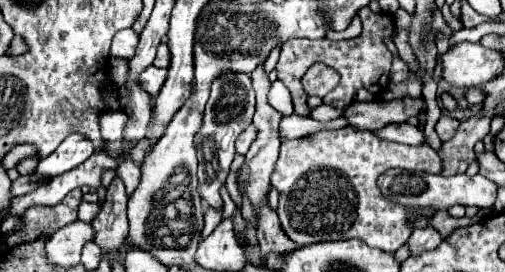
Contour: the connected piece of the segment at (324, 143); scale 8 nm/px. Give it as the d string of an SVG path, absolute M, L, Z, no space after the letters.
M351 128L321 130L321 132L315 132L315 134L299 138L299 140L285 140L281 156L271 174L271 186L279 192L277 216L279 216L283 232L297 246L309 246L309 244L323 242L323 240L335 242L335 240L359 238L359 240L367 242L369 246L385 250L385 252L399 250L413 232L413 226L409 224L409 220L419 218L419 216L423 216L423 218L433 216L435 210L399 206L399 204L387 200L377 186L377 178L389 168L415 170L415 172L425 172L425 174L441 174L441 158L435 150L431 150L429 144L407 146L407 144L399 144L399 142L387 142L387 140L377 138L369 130L351 130Z

